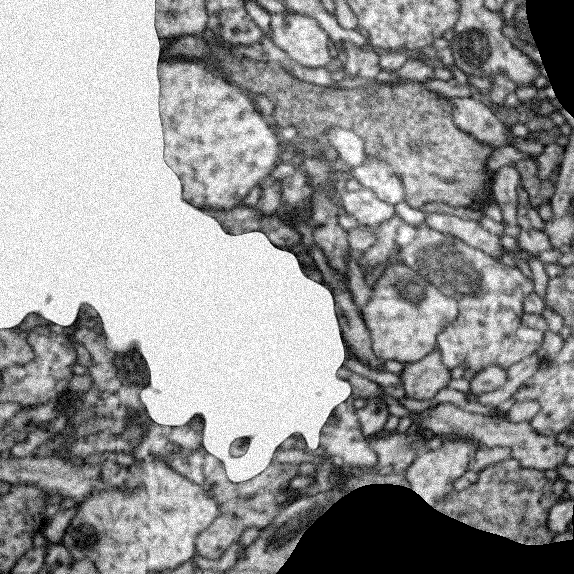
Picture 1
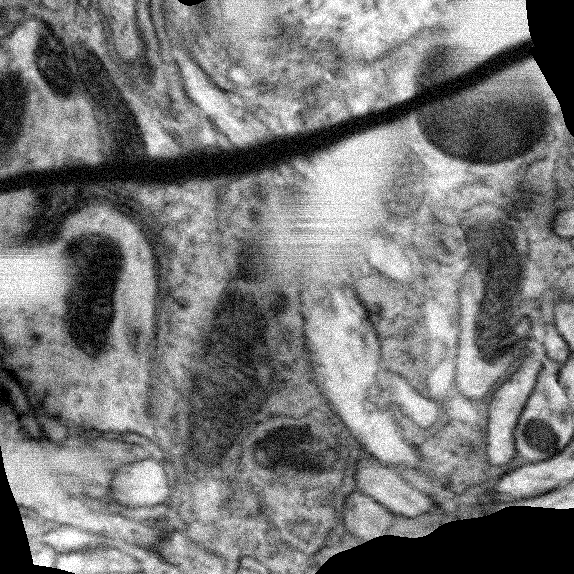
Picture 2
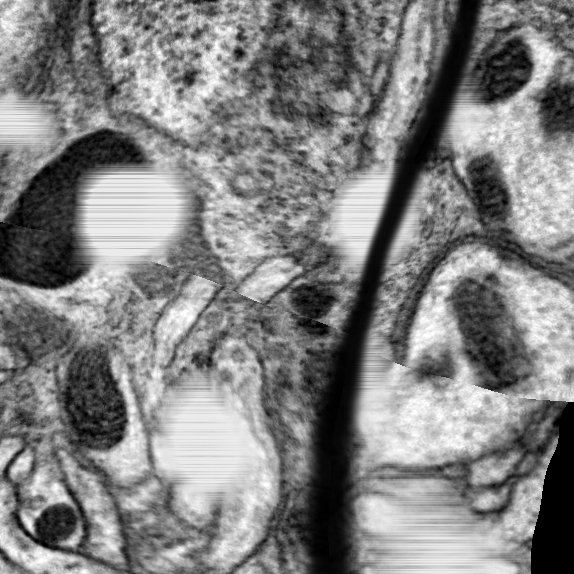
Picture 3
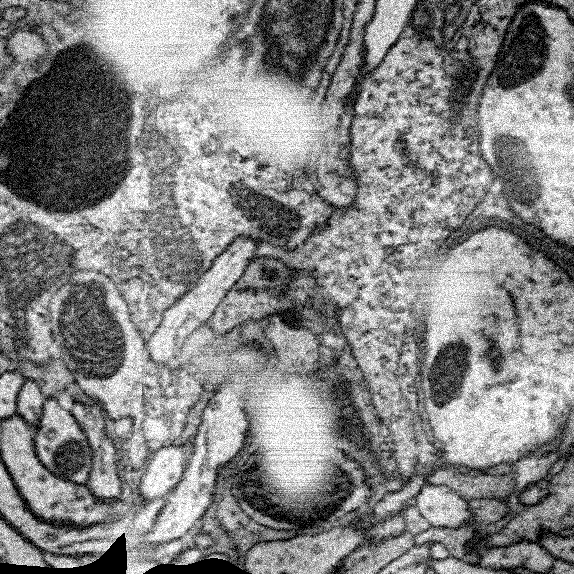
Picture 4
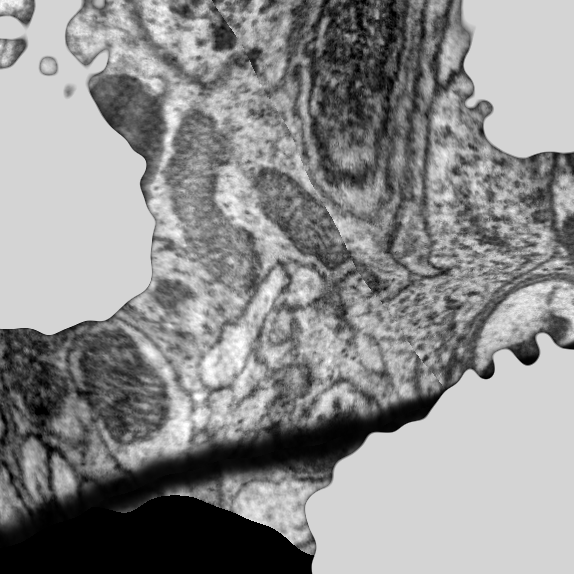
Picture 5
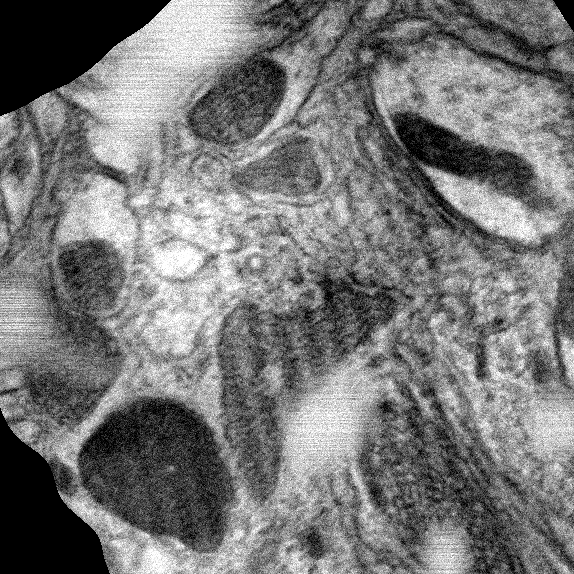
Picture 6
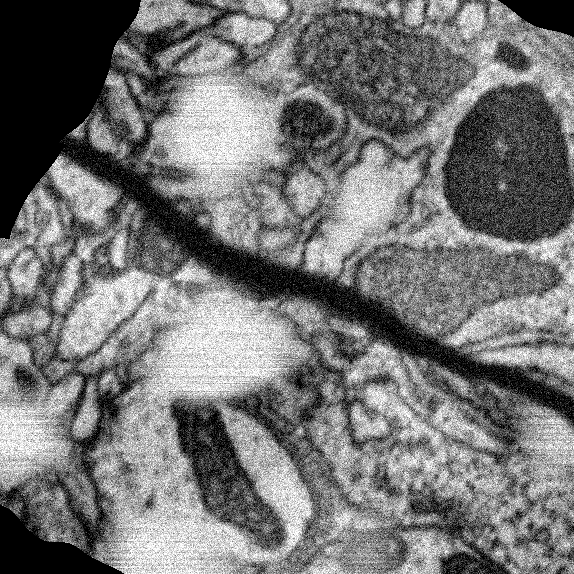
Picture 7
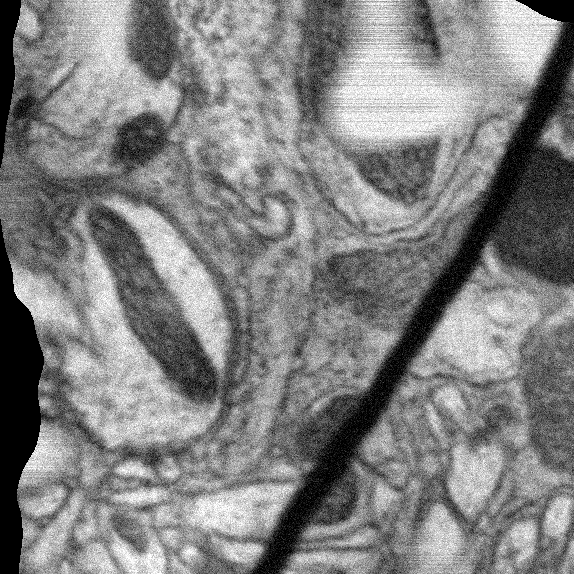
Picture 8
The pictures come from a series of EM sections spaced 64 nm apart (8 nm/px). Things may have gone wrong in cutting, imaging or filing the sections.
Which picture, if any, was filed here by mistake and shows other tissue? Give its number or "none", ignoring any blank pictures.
1

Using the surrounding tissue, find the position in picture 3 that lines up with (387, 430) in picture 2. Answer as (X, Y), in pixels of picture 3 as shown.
(243, 515)

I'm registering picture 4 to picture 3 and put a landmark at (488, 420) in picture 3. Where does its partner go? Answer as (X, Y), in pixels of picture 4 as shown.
(532, 428)

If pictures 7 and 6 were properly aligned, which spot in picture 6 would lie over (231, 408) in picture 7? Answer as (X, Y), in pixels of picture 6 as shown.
(431, 179)

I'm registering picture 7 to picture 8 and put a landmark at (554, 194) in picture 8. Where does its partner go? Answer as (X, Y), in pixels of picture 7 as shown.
(528, 172)

